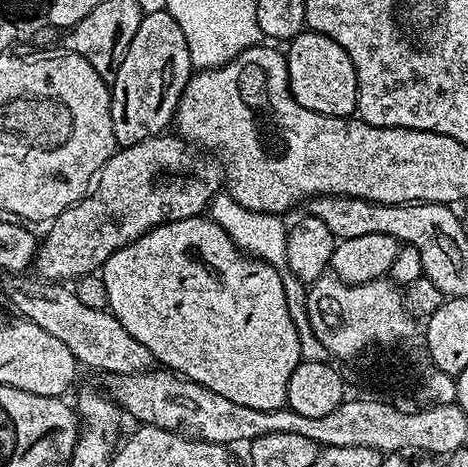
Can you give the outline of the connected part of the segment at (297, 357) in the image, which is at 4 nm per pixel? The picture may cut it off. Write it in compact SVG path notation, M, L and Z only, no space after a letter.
M199 215L179 221L169 221L167 225L148 231L140 239L120 247L120 251L113 253L102 265L100 276L104 287L108 287L109 312L114 314L120 327L124 327L128 335L132 335L132 339L144 343L144 347L152 351L154 360L159 366L203 385L208 391L224 395L225 399L240 403L243 407L273 410L281 409L286 405L288 379L292 379L292 371L296 371L299 361L302 360L302 352L300 351L300 335L296 335L296 323L292 323L292 315L288 315L286 288L282 283L283 274L275 266L261 261L259 257L251 257L249 253L242 252L238 244L226 234L222 227L210 220L209 216Z

